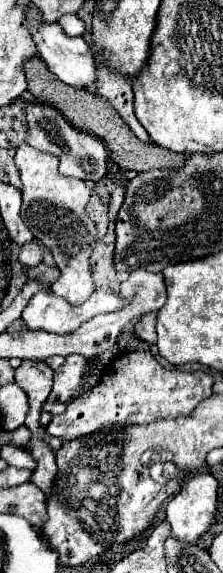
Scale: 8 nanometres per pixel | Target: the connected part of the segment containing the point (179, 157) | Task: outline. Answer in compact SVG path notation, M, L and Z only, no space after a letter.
M32 58L28 64L26 64L26 78L28 78L28 90L42 102L42 104L50 104L54 106L56 110L60 110L64 114L64 118L76 126L78 130L84 130L88 134L94 134L96 138L100 138L112 160L124 168L124 170L134 170L134 172L148 172L152 168L180 168L186 164L186 154L178 154L178 152L170 152L170 150L164 150L160 146L156 146L154 142L140 142L132 130L126 126L126 122L120 118L120 114L114 110L114 106L98 96L98 94L92 94L88 90L72 90L72 86L64 86L64 82L60 82L46 66L44 62L40 62L40 58Z

